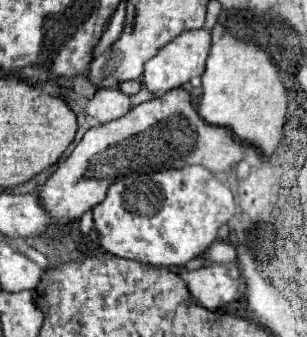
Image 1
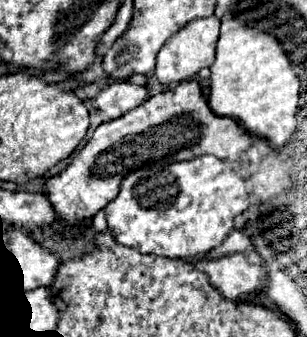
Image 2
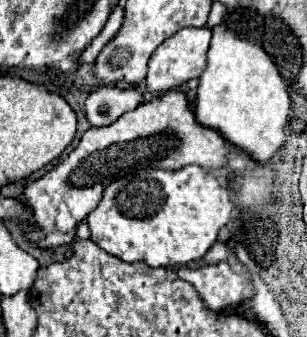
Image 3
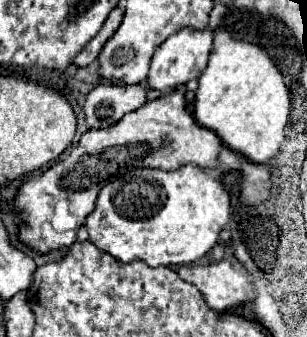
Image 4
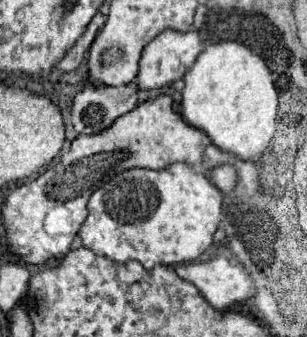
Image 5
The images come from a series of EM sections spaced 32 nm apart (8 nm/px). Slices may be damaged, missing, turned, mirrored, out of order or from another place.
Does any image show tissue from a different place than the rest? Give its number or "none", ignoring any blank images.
none

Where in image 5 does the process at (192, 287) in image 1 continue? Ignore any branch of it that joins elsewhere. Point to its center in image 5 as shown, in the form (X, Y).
(223, 285)

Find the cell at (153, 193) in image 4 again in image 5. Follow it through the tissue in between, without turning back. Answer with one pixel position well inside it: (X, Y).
(161, 218)

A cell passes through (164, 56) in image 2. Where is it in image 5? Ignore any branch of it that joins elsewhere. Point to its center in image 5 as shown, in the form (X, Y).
(172, 54)

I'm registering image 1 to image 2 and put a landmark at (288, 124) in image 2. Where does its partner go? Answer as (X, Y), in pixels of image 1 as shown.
(275, 136)

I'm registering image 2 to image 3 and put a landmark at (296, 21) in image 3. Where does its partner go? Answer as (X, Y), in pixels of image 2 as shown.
(305, 8)

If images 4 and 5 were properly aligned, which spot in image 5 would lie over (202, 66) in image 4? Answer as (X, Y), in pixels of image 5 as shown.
(188, 65)

